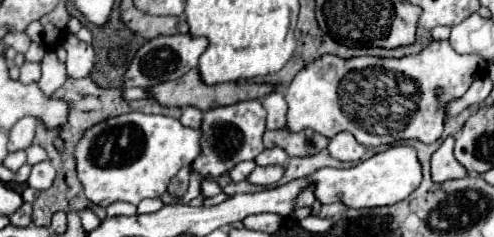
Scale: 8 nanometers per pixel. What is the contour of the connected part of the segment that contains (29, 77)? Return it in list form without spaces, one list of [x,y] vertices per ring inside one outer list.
[[[23,63],[21,65],[21,77],[19,77],[19,81],[21,83],[35,83],[35,81],[39,81],[39,77],[41,77],[41,67],[39,67],[39,63]]]

